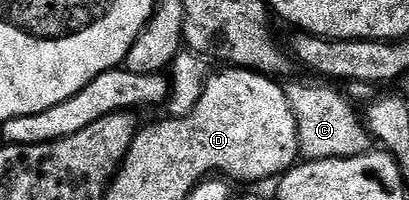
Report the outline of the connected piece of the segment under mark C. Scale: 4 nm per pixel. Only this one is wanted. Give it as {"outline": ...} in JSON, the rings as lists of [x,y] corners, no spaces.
{"outline":[[[300,82],[287,83],[285,90],[291,110],[298,124],[299,155],[305,161],[328,158],[349,158],[368,152],[372,144],[371,134],[360,122],[352,108],[353,103],[340,91],[332,88],[308,86]]]}

